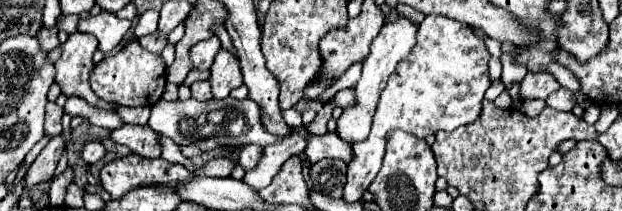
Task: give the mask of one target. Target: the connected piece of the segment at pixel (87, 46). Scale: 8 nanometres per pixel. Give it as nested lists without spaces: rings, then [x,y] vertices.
[[[85,33],[69,35],[67,43],[63,43],[63,55],[55,63],[57,75],[55,83],[61,87],[61,93],[67,97],[81,97],[91,107],[97,109],[117,109],[117,105],[109,101],[101,101],[89,87],[89,73],[93,71],[93,53],[97,51],[97,39]]]

